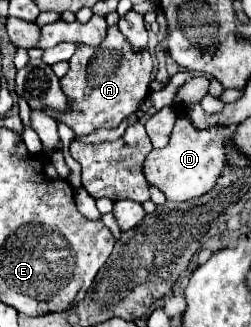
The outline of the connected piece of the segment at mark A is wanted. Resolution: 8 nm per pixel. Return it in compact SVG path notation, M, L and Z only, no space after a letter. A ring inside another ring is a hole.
M109 27L105 41L97 49L79 45L69 65L69 73L61 77L61 89L67 93L67 101L71 101L71 111L51 113L51 117L67 123L79 137L87 137L95 129L115 129L127 115L139 109L139 101L149 93L151 55L147 51L133 53L117 27Z

